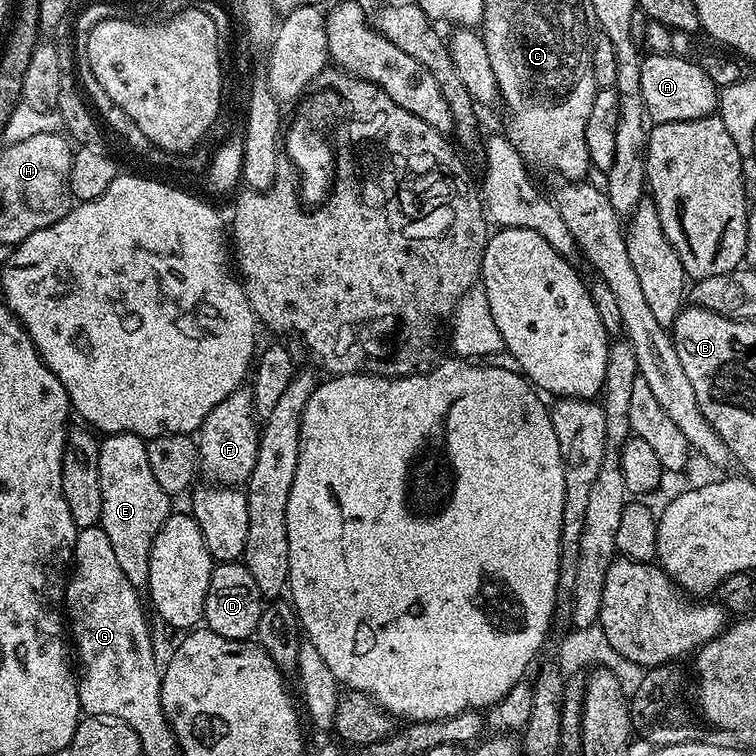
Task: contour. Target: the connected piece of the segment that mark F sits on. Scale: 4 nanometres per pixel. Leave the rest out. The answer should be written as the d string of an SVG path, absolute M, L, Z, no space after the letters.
M241 386L206 414L198 433L198 464L209 481L240 486L248 481L258 458L260 428L252 407L252 393Z

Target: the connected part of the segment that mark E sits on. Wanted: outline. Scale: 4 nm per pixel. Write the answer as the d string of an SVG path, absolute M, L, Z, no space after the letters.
M114 432L100 440L98 474L102 486L102 514L99 527L106 530L110 547L122 566L122 574L130 578L130 586L137 590L148 587L150 578L150 550L158 530L170 514L169 493L158 486L148 461L148 445L145 437L129 432Z

